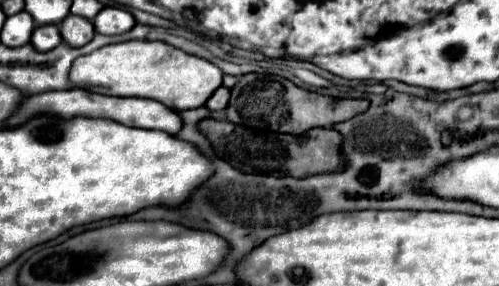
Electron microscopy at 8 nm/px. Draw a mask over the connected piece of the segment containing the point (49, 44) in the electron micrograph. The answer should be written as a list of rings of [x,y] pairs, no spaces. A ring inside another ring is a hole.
[[[43,25],[43,27],[37,27],[33,31],[33,37],[31,37],[31,43],[37,51],[49,51],[53,47],[57,47],[61,43],[61,35],[59,35],[59,29],[57,25]]]

